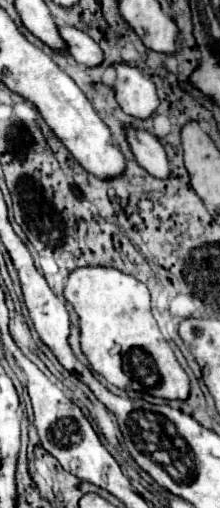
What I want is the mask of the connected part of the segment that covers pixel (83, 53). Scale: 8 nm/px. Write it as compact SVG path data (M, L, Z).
M58 26L58 32L62 32L62 40L66 40L68 56L72 56L78 64L98 66L104 60L98 44L82 30L74 26Z

